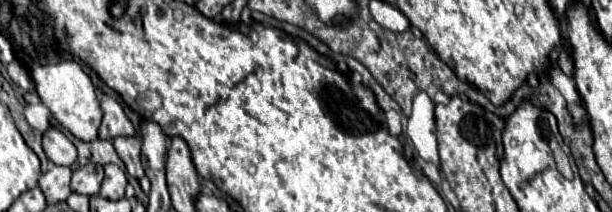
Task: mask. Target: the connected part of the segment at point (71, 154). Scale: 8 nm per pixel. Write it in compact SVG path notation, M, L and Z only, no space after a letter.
M50 128L48 132L44 132L44 152L46 156L54 162L54 164L60 164L60 166L72 166L78 158L78 152L76 152L76 146L56 128Z

